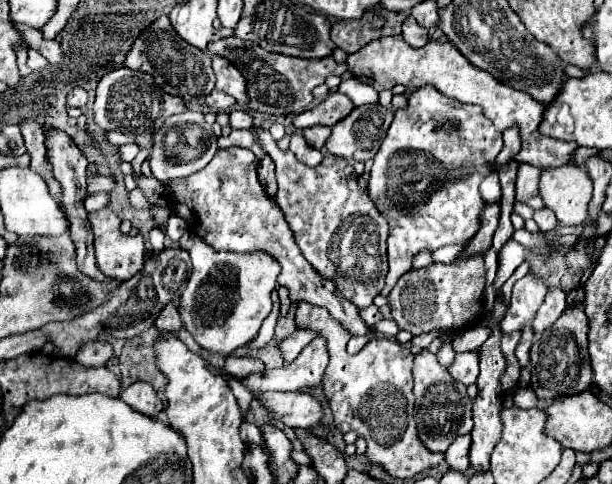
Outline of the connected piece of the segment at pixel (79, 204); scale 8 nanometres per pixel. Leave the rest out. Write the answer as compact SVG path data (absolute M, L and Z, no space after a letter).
M59 128L45 130L45 146L47 146L47 152L49 152L49 162L53 166L53 174L55 174L57 180L61 180L61 186L63 186L63 202L67 206L67 218L71 222L71 238L73 238L73 244L77 248L77 268L85 276L93 278L95 282L103 282L105 276L97 270L97 264L95 264L93 232L91 232L91 226L89 226L89 220L87 220L87 210L83 206L83 200L87 196L87 180L85 180L87 158L79 150L79 146Z

